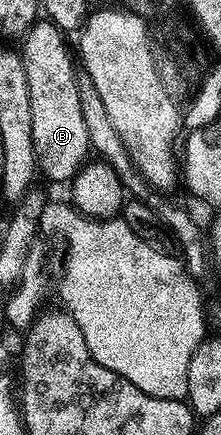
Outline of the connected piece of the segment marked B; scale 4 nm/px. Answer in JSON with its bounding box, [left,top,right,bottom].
[21,17,91,184]

